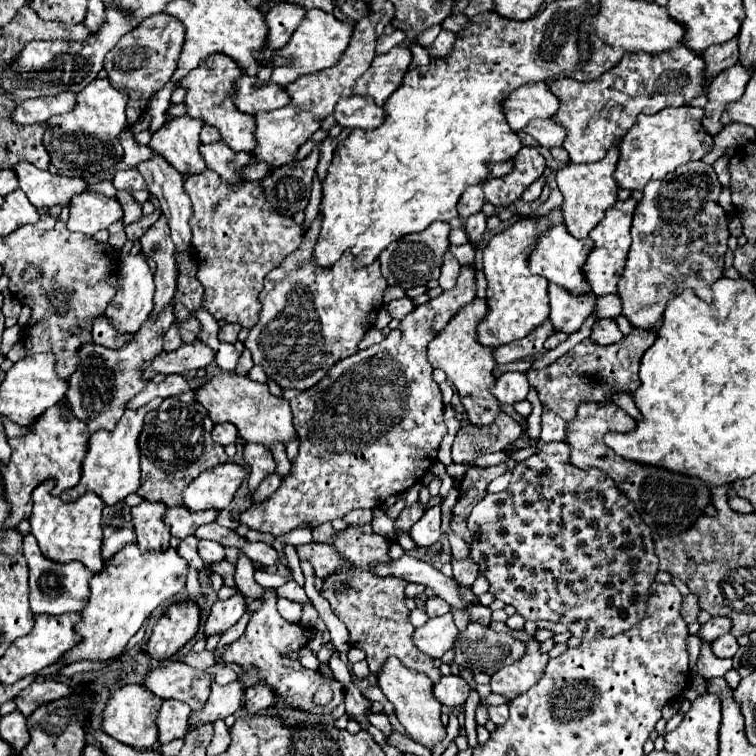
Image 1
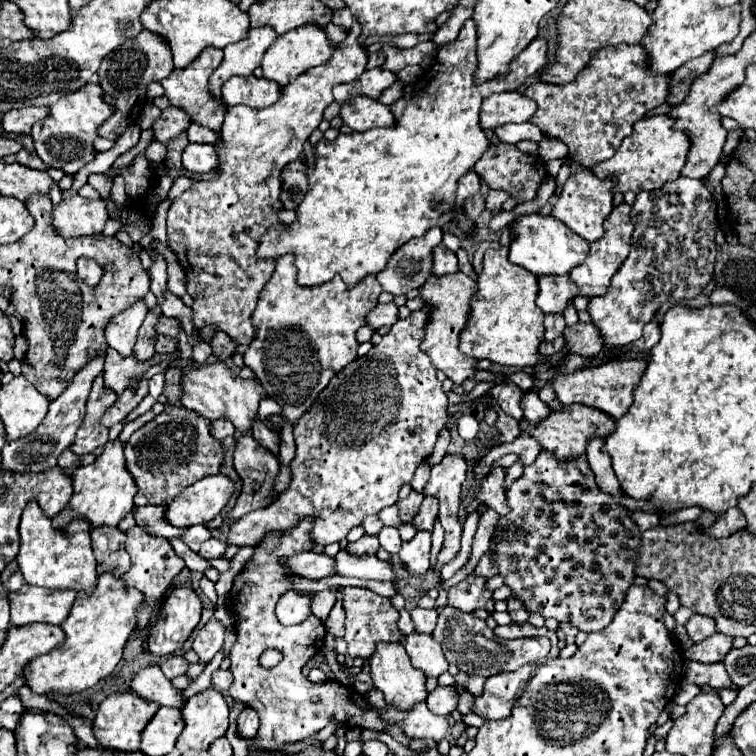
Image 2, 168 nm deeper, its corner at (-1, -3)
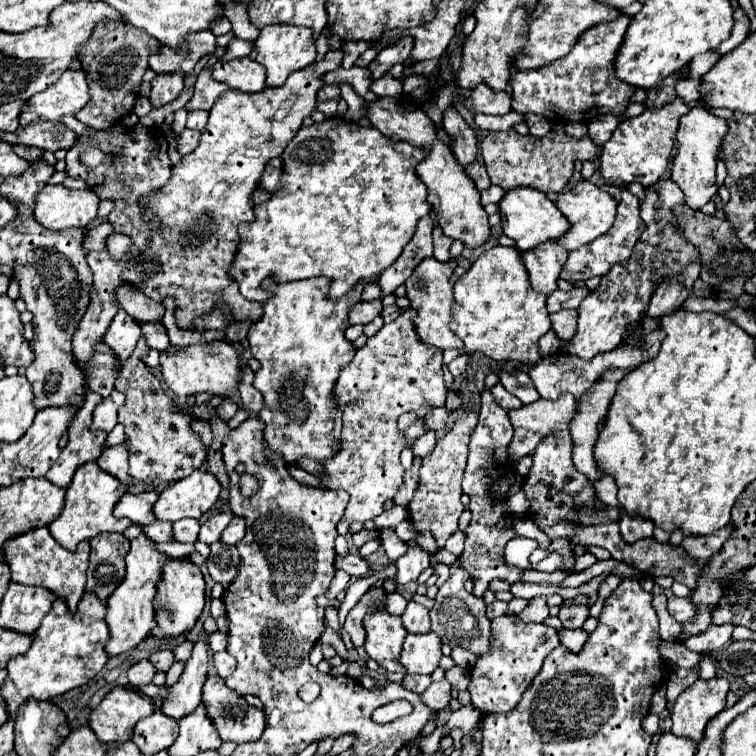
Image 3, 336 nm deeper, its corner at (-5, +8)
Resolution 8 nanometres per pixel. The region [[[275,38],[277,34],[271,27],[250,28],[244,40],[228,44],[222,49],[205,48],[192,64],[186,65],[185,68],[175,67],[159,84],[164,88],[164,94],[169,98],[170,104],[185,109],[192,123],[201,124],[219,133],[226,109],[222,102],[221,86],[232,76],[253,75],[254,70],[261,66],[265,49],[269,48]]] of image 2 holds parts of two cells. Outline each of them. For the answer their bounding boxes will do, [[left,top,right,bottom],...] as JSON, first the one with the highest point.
[[209,26,277,101],[159,48,226,133]]

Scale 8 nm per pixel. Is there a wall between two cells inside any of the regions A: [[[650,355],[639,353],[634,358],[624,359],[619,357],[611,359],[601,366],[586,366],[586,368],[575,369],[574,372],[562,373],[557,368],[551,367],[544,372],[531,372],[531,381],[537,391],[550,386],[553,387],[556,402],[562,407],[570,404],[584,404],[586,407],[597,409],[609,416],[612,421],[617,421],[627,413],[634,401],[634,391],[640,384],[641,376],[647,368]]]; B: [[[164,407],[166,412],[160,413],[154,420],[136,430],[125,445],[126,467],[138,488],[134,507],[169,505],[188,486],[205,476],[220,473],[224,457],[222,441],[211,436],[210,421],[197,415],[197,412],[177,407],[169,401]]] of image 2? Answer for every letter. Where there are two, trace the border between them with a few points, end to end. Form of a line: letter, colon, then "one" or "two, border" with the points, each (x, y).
A: one
B: one

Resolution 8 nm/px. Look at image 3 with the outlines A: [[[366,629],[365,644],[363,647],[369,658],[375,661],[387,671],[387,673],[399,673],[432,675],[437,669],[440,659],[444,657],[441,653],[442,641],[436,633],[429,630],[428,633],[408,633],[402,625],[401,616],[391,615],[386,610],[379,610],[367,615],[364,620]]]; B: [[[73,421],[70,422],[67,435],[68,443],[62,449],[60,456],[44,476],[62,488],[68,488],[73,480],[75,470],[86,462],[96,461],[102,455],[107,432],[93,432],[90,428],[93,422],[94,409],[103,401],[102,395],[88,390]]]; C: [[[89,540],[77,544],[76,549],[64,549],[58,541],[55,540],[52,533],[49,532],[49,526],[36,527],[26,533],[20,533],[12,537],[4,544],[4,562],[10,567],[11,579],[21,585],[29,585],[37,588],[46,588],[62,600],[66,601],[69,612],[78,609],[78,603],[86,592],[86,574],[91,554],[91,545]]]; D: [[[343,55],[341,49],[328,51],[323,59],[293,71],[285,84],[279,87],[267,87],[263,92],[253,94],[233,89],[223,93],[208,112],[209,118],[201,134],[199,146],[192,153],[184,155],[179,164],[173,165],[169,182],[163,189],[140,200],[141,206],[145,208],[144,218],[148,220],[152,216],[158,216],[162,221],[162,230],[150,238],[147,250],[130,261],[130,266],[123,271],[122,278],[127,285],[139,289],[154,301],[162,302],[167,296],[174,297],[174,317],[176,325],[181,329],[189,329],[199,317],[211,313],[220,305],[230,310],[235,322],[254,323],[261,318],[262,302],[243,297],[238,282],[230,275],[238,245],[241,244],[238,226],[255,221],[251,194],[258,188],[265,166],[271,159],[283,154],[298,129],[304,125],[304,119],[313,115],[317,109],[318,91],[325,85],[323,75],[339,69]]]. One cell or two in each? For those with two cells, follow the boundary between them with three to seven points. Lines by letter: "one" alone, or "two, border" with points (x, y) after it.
A: two, border (408, 633), (404, 637), (400, 654), (397, 657), (397, 660), (406, 672)
B: one
C: one
D: one

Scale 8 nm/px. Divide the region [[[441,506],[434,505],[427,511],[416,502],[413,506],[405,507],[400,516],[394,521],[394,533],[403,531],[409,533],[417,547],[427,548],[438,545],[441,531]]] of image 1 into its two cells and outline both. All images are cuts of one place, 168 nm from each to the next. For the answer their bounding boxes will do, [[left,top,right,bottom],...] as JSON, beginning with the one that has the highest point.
[[394,502,425,533],[409,505,441,548]]

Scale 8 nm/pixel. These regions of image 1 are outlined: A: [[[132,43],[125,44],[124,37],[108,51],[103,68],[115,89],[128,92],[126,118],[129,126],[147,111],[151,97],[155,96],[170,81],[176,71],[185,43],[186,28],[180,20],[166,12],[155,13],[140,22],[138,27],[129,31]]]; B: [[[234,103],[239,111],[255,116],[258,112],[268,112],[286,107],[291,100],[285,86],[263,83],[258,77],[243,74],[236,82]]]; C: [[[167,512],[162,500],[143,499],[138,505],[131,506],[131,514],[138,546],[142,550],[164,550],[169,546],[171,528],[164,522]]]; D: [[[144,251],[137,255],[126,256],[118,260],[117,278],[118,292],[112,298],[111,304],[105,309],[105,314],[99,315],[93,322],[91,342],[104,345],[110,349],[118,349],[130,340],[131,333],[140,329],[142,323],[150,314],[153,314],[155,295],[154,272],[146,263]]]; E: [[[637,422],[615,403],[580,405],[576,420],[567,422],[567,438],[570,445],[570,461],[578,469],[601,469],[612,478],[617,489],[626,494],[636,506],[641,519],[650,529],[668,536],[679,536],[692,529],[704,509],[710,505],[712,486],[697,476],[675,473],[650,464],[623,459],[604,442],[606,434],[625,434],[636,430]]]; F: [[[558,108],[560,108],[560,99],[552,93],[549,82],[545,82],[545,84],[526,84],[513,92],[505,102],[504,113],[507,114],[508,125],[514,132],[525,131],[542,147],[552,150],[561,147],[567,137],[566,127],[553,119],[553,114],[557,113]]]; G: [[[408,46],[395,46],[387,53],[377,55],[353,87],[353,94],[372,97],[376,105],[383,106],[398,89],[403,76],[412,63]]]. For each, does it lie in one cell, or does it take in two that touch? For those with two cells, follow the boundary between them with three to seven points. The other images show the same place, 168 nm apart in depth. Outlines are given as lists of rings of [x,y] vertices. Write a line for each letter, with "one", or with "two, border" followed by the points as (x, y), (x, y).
A: one
B: one
C: one
D: two, border (105, 314), (120, 330), (129, 335)
E: one
F: two, border (552, 117), (534, 119), (525, 130)
G: one

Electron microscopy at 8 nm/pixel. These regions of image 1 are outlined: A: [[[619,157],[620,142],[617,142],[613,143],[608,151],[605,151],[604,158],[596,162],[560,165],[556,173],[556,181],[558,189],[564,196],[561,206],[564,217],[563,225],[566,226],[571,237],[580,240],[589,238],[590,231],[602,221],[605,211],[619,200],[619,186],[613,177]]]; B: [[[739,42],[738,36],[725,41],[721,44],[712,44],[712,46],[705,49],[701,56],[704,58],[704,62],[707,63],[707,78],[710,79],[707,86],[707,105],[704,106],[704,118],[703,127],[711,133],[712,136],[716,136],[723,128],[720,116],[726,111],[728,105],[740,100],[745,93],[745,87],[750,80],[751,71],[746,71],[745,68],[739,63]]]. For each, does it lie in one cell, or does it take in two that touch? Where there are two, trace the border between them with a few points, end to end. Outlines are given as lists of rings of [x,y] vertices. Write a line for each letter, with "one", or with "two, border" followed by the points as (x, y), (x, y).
A: one
B: two, border (738, 62), (720, 71), (710, 79)

